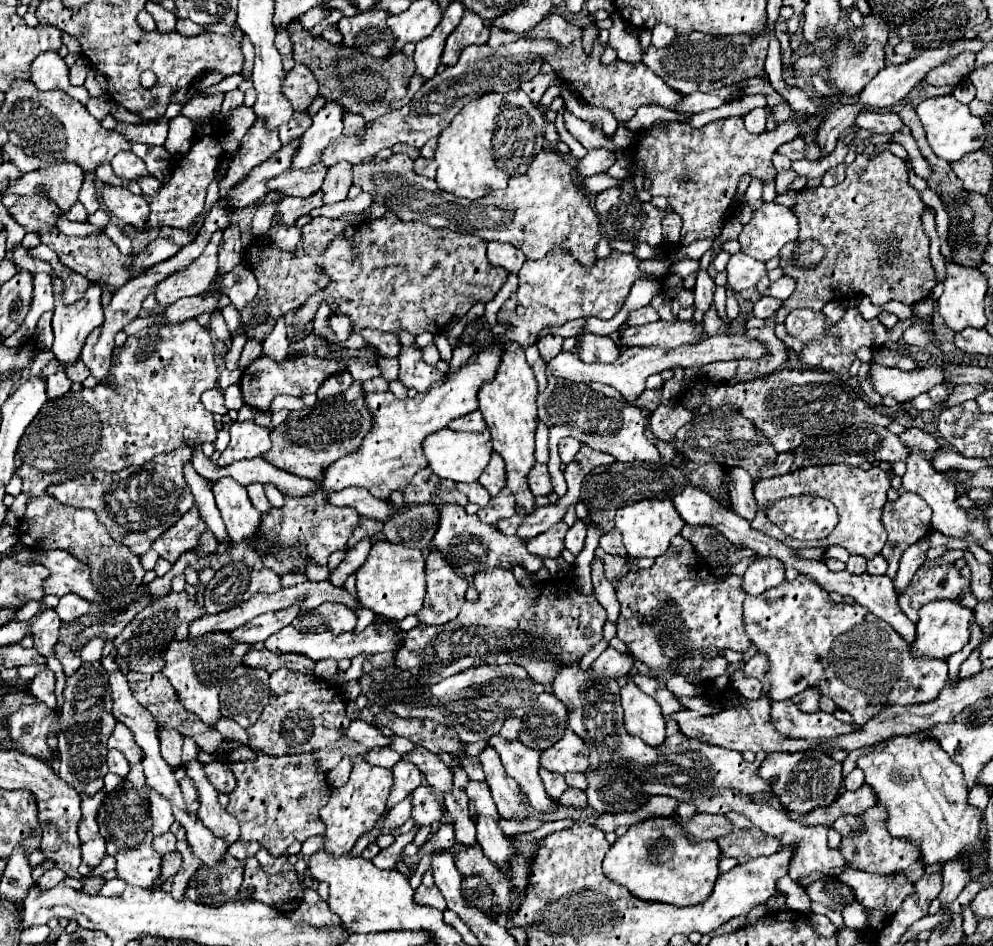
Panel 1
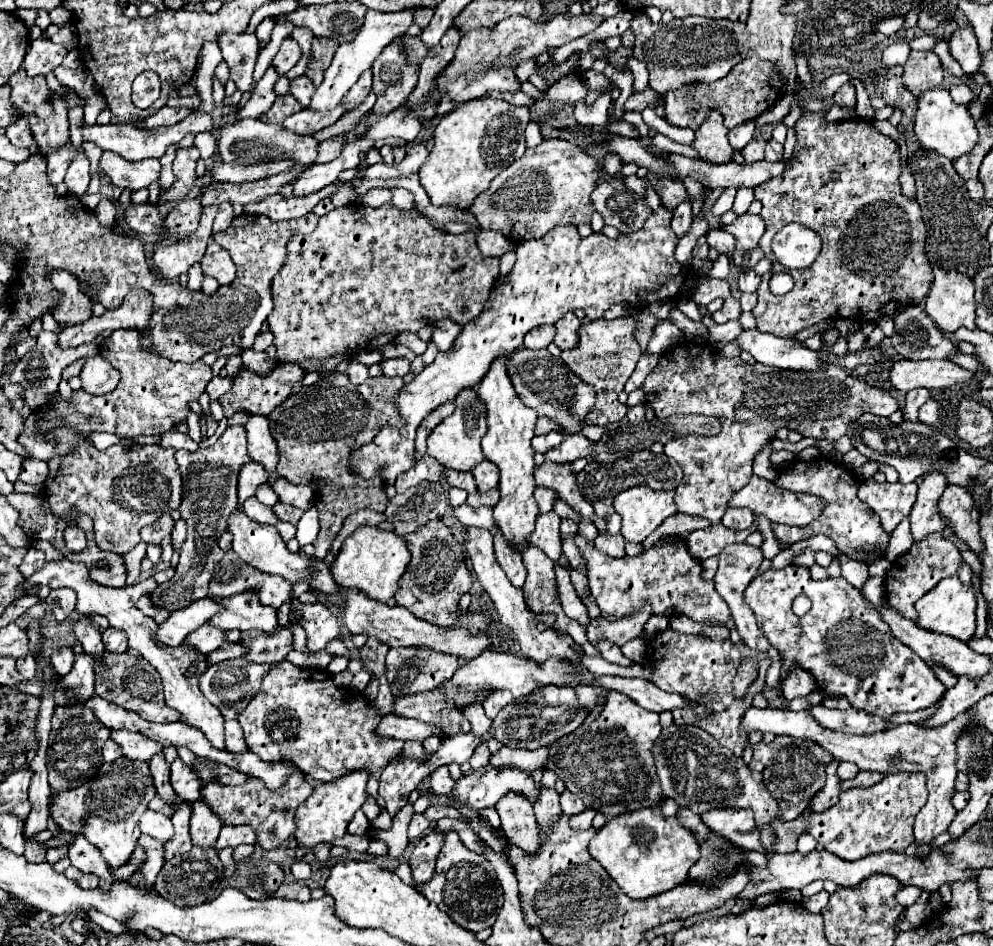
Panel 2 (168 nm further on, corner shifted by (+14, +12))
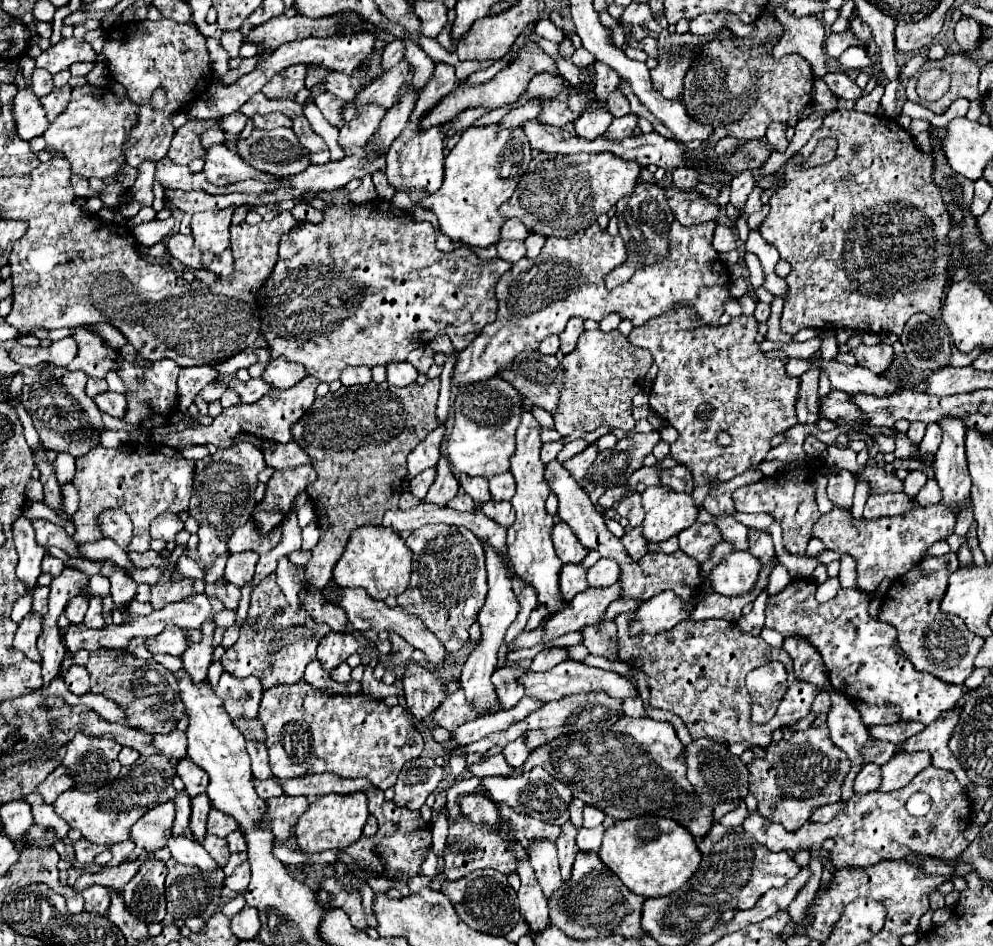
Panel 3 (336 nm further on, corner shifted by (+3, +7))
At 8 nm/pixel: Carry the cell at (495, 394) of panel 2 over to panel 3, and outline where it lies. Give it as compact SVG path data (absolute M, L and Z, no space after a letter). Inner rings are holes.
M523 411L521 415L521 425L517 429L517 451L511 459L511 473L517 481L517 493L511 499L511 505L515 507L517 519L509 527L507 533L507 555L513 565L515 575L519 575L525 583L533 585L537 591L537 605L547 607L547 615L543 621L547 621L553 613L559 609L565 609L565 599L559 593L559 573L561 573L561 561L555 555L553 541L551 541L551 531L553 531L553 517L545 511L545 501L549 497L549 485L545 483L543 471L545 465L539 461L539 451L541 451L541 427L531 415L531 411Z

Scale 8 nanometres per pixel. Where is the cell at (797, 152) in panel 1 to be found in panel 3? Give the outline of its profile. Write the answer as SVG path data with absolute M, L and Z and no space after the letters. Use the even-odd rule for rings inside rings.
M743 171L739 173L739 177L733 177L731 181L731 205L735 205L741 213L739 217L745 213L745 203L747 203L747 197L749 193L753 191L755 183L753 183L753 173L749 171Z

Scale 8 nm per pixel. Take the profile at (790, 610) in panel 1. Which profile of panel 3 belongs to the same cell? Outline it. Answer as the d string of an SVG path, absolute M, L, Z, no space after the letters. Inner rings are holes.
M801 579L769 597L765 627L779 631L783 637L799 635L813 643L823 657L831 685L837 691L851 691L851 699L869 705L893 703L903 709L905 721L919 721L925 725L957 707L967 689L963 685L949 685L931 673L915 671L911 661L897 649L897 631L869 615L867 593L859 589L841 589L831 601L817 603L815 589L817 585L813 581Z

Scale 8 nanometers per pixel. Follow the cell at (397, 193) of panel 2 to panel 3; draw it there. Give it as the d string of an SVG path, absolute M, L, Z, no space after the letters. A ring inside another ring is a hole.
M509 219L503 225L501 235L503 235L501 239L527 239L529 237L529 229L525 229L525 225L519 219Z

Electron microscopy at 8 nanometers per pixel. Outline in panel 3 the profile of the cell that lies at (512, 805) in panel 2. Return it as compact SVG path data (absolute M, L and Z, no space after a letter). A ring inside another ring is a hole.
M539 839L531 843L529 849L531 865L537 875L537 881L545 893L545 899L553 897L553 893L561 887L561 873L559 873L559 863L557 863L557 847L551 841Z

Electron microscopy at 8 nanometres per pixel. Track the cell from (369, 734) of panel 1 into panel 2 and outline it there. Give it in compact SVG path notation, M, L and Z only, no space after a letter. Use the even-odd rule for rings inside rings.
M388 714L380 720L376 734L386 736L386 738L424 742L428 736L442 736L444 732L438 730L436 726L430 726L430 724L424 724L424 722L418 722L418 720L408 720L408 718Z

